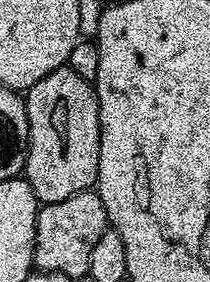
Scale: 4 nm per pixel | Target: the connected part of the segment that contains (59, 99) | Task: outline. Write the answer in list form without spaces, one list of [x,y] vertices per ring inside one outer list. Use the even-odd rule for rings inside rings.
[[[64,65],[30,87],[25,93],[25,102],[29,117],[25,178],[40,204],[65,201],[73,193],[92,190],[99,177],[99,98],[95,96],[94,86]]]

